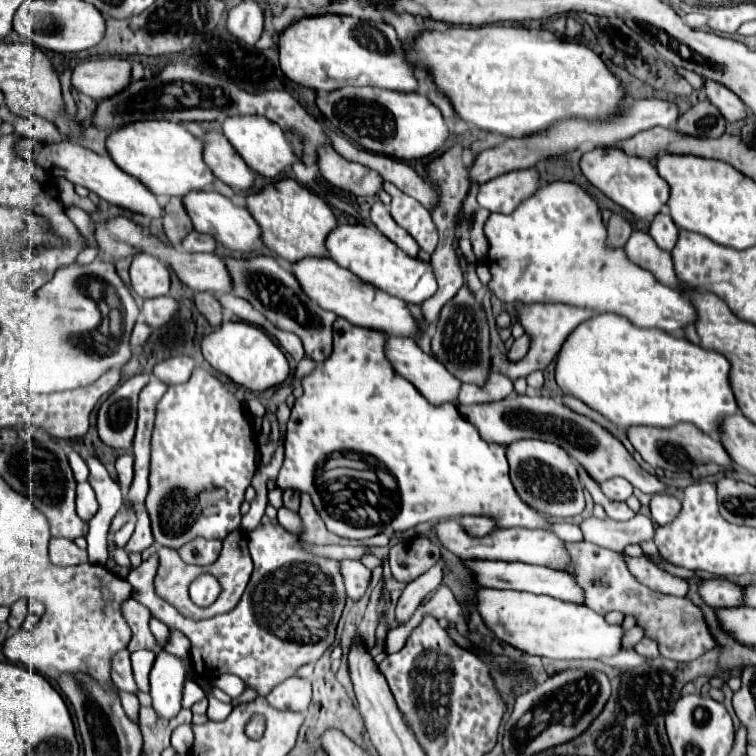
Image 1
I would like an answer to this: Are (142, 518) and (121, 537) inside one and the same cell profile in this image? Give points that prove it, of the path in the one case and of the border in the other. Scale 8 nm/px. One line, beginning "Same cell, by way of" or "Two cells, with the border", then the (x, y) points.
Two cells, with the border (124, 548), (127, 545), (127, 542), (131, 539), (131, 536), (133, 535), (136, 526), (136, 516), (134, 514)

